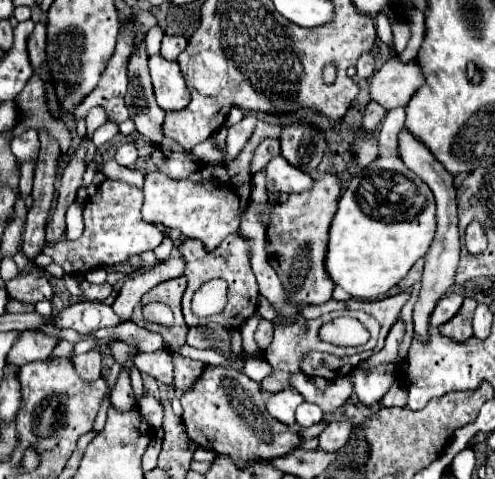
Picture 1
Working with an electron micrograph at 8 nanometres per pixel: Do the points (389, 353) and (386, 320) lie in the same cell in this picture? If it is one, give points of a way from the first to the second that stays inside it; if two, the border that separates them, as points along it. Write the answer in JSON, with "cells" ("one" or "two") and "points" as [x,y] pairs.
{"cells":"two","points":[[376,352],[382,351],[382,348],[385,346],[385,339],[388,337],[388,334],[390,333],[392,326],[400,319]]}

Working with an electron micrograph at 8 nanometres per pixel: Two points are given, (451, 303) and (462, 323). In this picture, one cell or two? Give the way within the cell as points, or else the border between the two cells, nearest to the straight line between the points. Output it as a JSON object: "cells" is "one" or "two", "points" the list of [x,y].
{"cells":"two","points":[[438,327],[449,323],[450,320],[454,319],[454,316],[458,315],[465,297]]}

